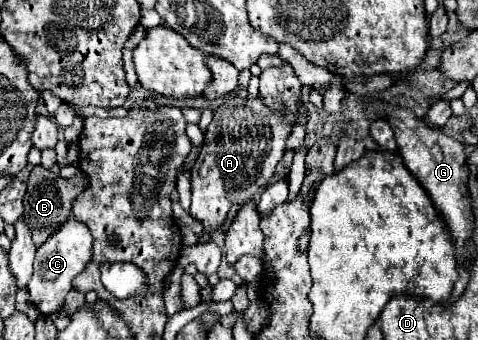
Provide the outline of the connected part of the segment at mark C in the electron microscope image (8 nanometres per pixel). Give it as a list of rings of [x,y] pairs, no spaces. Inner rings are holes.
[[[68,218],[66,226],[62,226],[50,240],[36,250],[34,260],[34,274],[28,284],[30,300],[42,314],[58,312],[64,306],[66,294],[72,290],[72,280],[88,266],[92,260],[92,234],[82,226],[80,222],[74,222],[74,218]]]

